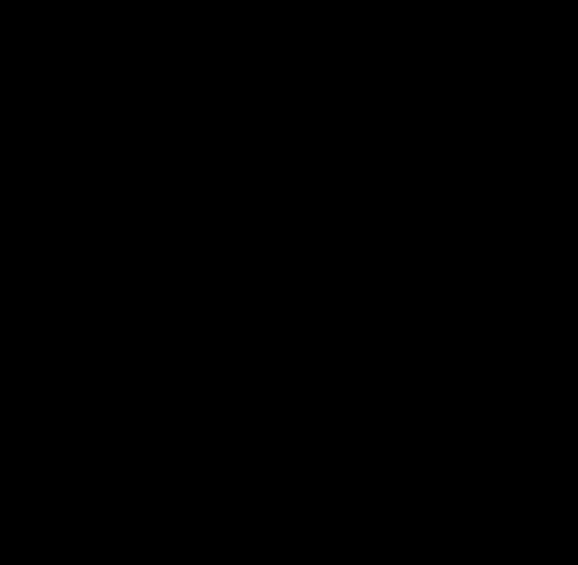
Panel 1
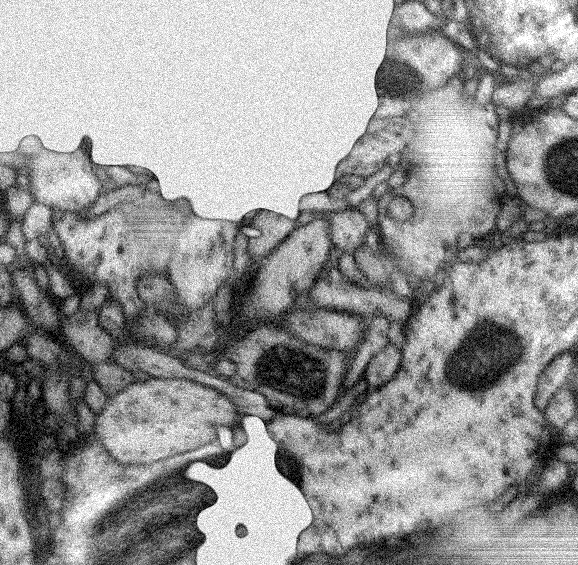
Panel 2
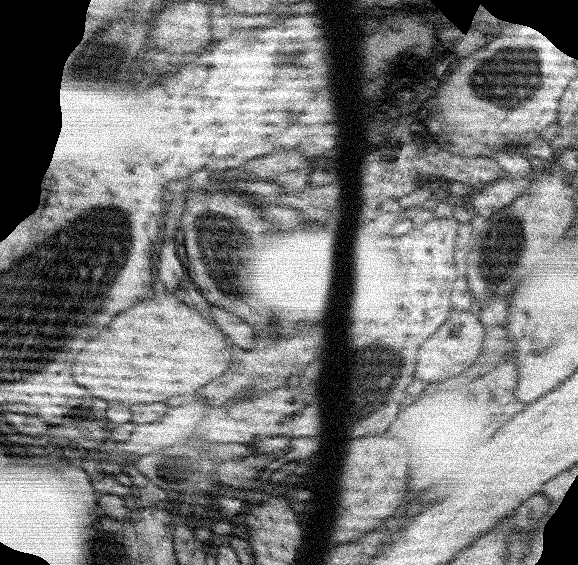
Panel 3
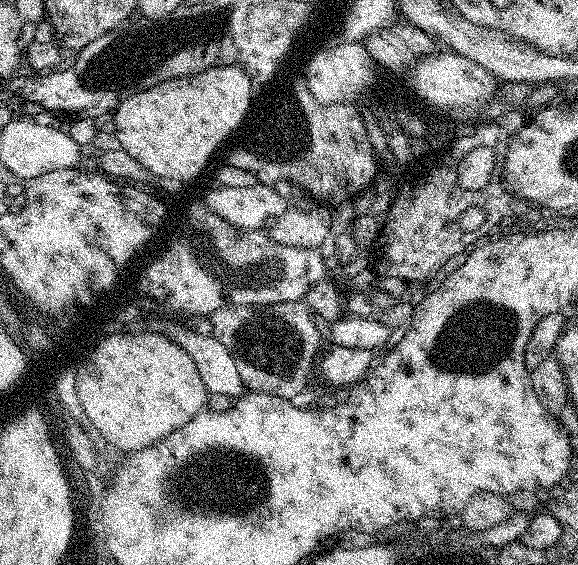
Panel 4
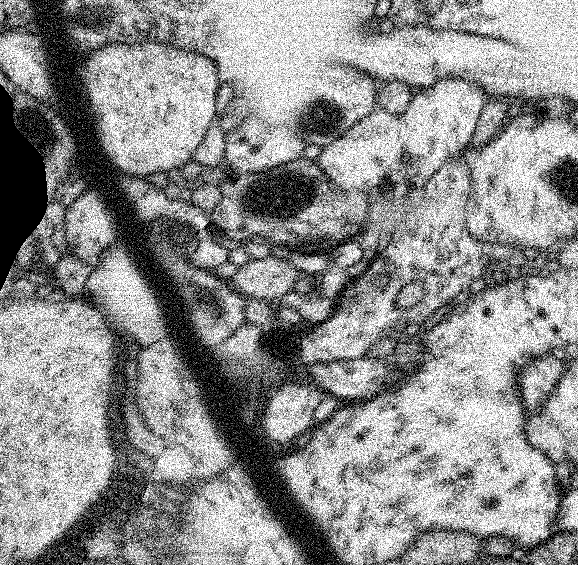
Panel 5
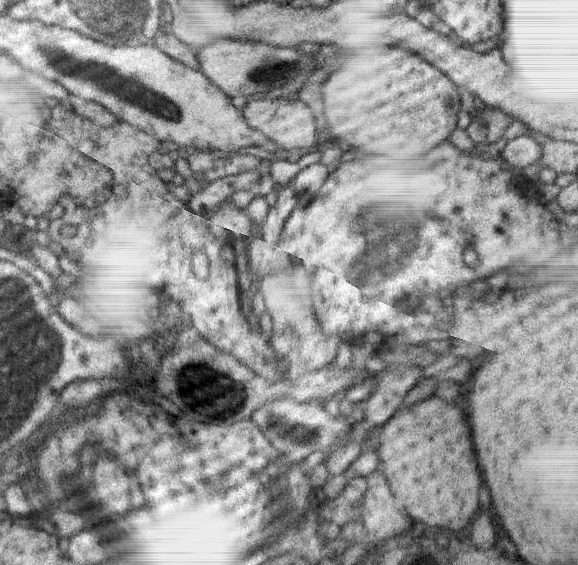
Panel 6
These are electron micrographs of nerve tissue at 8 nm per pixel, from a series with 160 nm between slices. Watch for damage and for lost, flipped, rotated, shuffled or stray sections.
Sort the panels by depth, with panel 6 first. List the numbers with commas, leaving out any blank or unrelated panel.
6, 5, 4, 2, 3

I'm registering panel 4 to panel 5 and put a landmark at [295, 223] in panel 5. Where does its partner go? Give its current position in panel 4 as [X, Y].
[307, 160]

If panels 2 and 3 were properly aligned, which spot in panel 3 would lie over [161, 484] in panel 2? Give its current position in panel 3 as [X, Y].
[45, 337]

